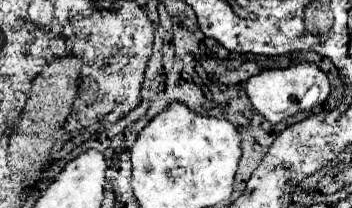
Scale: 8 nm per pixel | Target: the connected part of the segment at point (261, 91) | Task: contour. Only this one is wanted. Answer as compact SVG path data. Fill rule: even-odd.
M300 62L300 64L292 64L288 68L282 68L282 70L264 70L252 78L248 78L246 82L246 94L252 102L252 106L272 124L278 124L280 120L300 112L298 110L298 102L300 98L308 92L308 88L312 84L318 84L320 90L322 90L322 96L326 98L330 94L330 82L328 82L328 76L314 64L314 62Z

